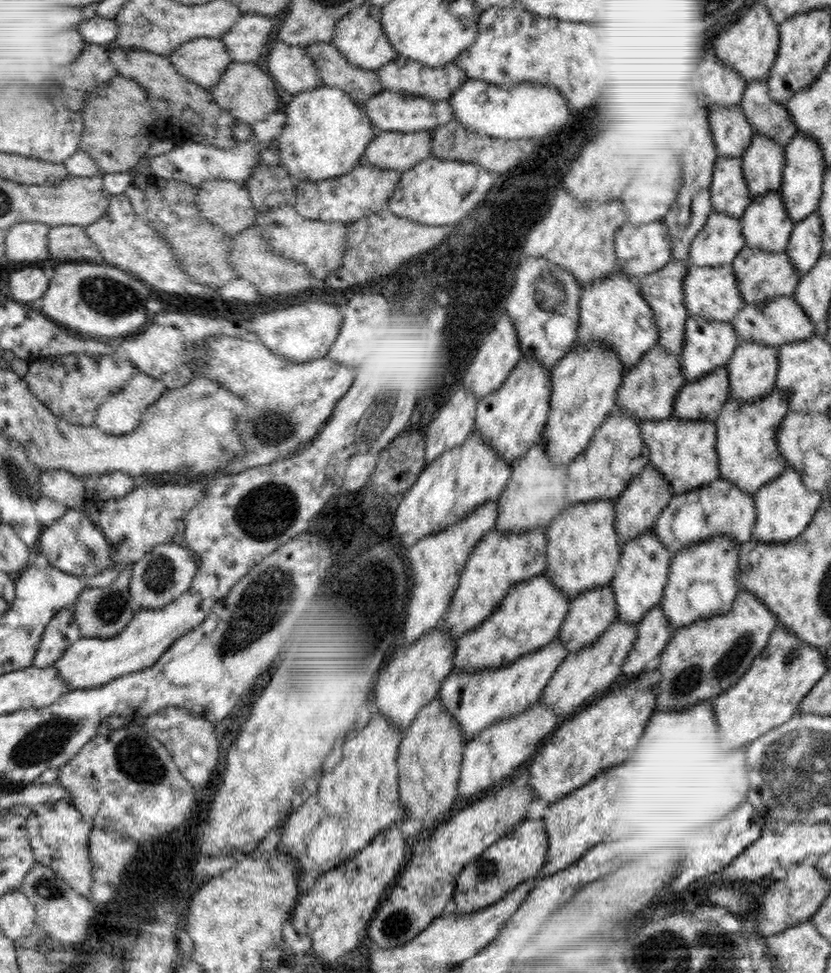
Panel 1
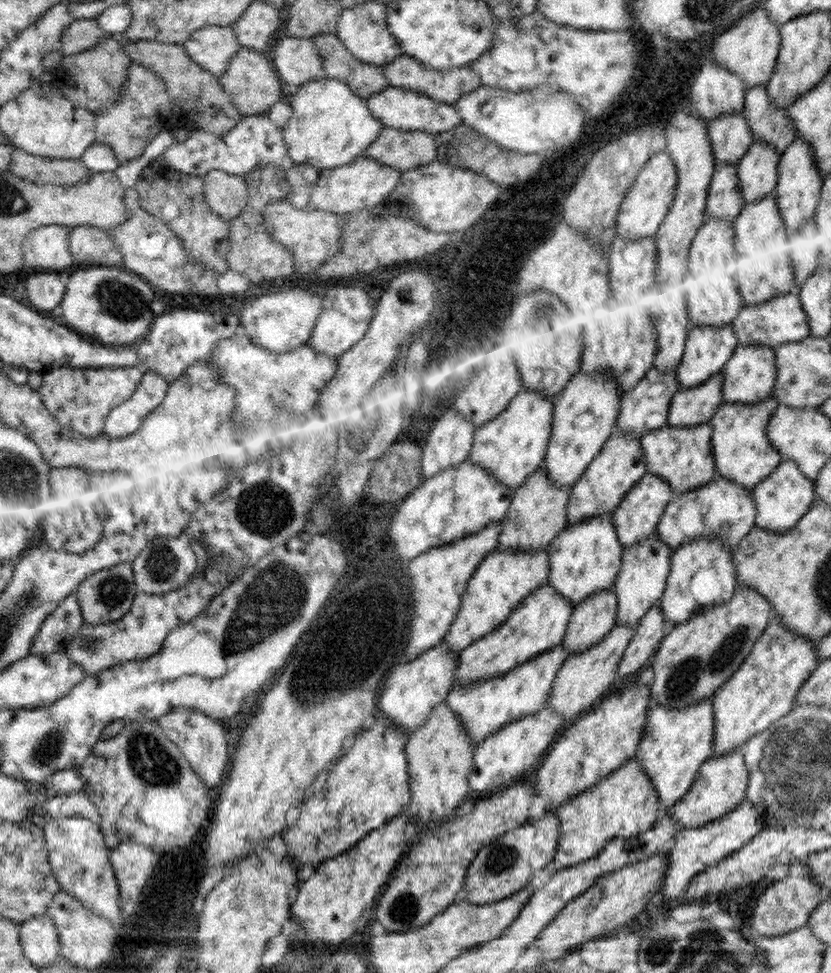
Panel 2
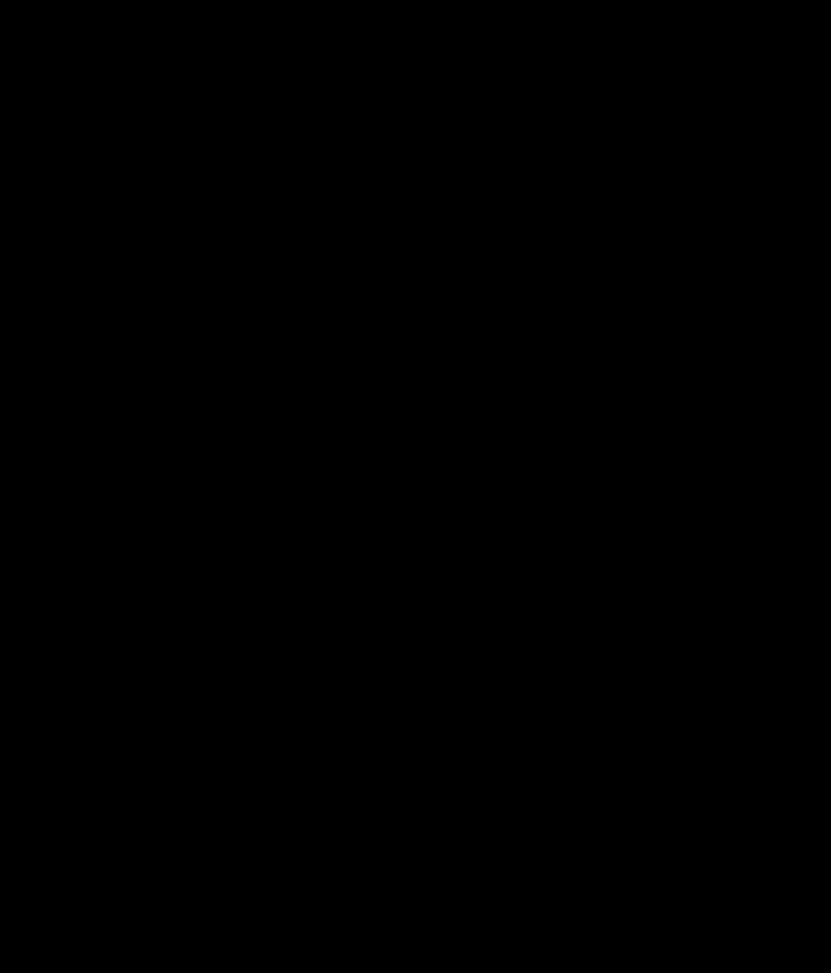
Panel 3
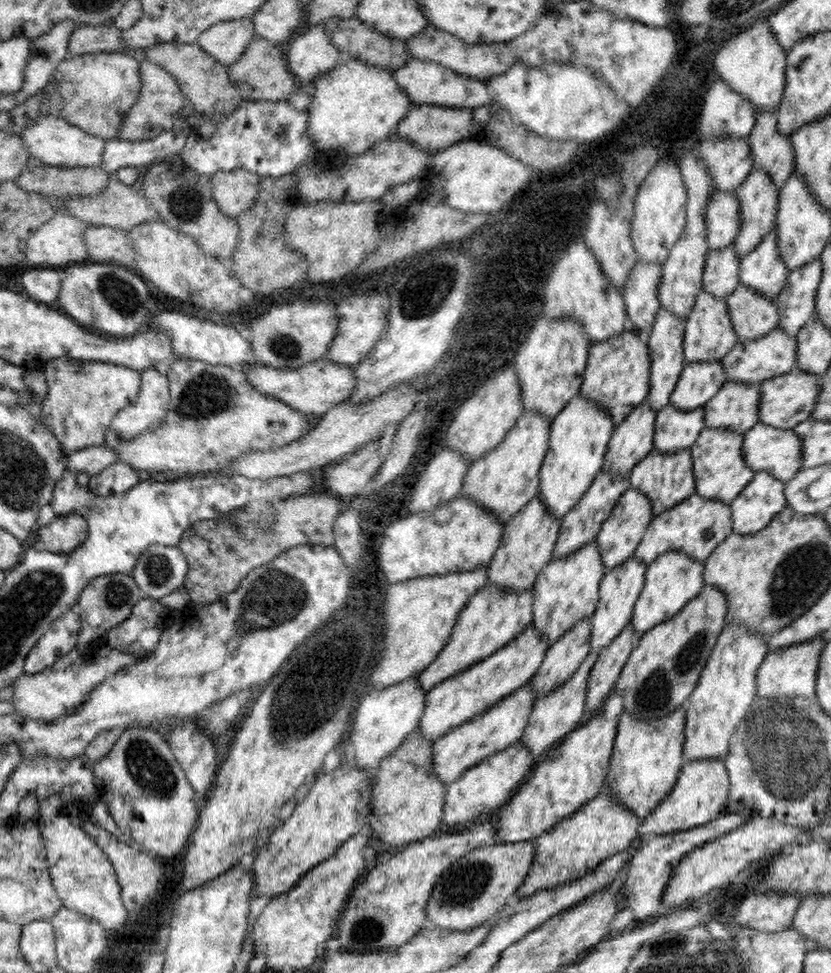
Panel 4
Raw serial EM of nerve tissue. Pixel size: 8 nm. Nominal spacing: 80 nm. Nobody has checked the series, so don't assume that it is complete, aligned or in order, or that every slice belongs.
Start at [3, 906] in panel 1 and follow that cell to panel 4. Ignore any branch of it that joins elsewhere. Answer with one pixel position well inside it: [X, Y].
[38, 945]

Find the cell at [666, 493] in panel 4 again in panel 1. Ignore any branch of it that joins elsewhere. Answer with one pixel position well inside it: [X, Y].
[685, 453]

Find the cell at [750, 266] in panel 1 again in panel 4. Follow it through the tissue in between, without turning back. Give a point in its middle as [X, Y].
[752, 316]

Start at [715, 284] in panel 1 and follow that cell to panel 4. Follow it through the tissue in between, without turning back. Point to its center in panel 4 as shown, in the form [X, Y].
[709, 335]

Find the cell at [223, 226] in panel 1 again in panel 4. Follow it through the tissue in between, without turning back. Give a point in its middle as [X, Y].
[235, 192]

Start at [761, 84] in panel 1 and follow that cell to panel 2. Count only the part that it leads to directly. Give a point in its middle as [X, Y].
[770, 125]

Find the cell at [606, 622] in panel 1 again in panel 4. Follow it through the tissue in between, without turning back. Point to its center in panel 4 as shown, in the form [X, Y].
[561, 662]

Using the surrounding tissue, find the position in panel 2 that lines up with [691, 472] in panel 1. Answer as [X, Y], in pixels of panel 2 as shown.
[695, 465]

